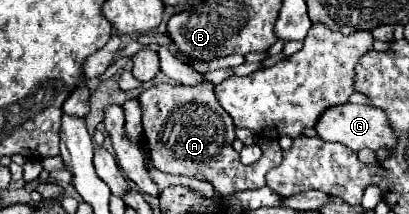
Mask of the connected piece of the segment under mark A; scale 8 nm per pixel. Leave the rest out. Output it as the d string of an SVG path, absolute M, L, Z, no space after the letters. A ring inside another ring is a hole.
M204 82L198 86L182 84L156 84L138 96L142 104L142 128L150 148L152 164L166 174L184 174L198 180L208 180L218 194L234 194L250 188L266 186L266 172L282 162L282 148L278 140L262 138L261 158L250 166L240 162L238 152L232 148L234 122L230 114L220 108L214 96L214 84Z

